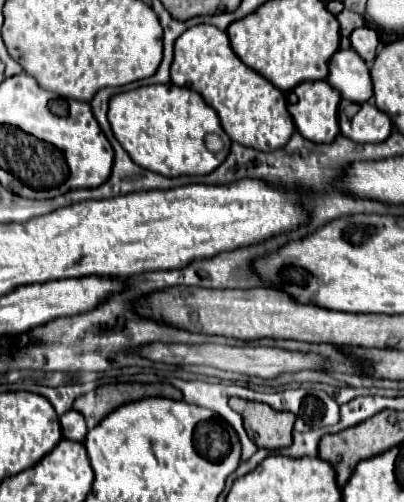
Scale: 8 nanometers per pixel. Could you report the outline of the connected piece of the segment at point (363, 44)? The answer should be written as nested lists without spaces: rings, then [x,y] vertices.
[[[359,27],[351,33],[351,47],[367,61],[371,63],[375,59],[375,49],[377,49],[377,33],[371,27]]]

